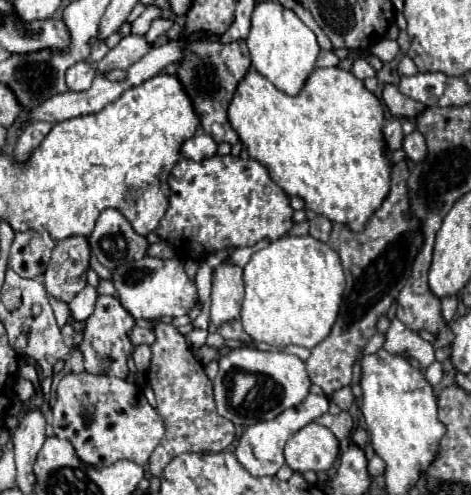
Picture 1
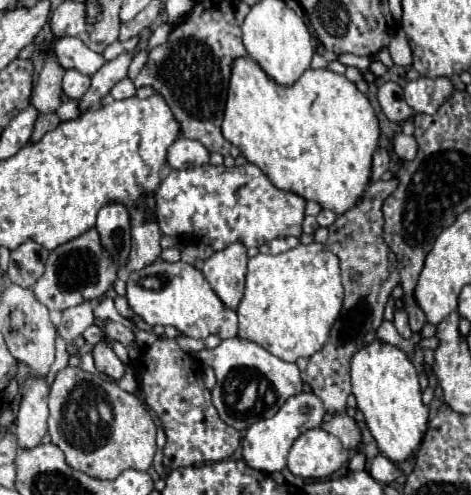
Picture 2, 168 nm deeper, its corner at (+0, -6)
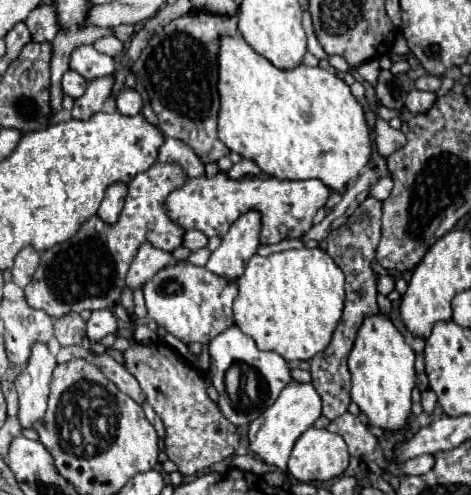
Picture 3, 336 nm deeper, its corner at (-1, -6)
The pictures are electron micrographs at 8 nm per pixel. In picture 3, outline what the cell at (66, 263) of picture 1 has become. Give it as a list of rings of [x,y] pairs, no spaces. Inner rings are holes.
[[[154,163],[148,171],[138,173],[128,183],[126,203],[114,225],[104,223],[98,215],[92,215],[90,219],[86,219],[86,223],[82,223],[82,227],[76,231],[76,235],[72,239],[58,243],[40,255],[40,265],[38,265],[32,281],[24,287],[24,297],[26,297],[28,305],[32,309],[46,311],[50,317],[62,317],[70,311],[80,313],[84,309],[88,309],[88,311],[112,309],[120,301],[120,291],[124,289],[124,277],[142,243],[152,243],[154,247],[164,249],[164,251],[174,251],[176,247],[182,245],[184,229],[178,227],[178,223],[174,223],[170,219],[170,215],[166,211],[166,197],[170,195],[170,191],[176,191],[178,187],[182,187],[184,181],[186,181],[186,173],[182,171],[182,167],[178,167],[178,163]]]

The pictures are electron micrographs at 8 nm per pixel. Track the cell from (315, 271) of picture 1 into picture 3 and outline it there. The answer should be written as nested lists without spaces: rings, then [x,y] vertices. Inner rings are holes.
[[[292,249],[272,253],[268,257],[254,255],[244,275],[238,279],[238,295],[234,299],[234,323],[256,341],[260,351],[274,351],[290,361],[308,361],[324,351],[340,321],[344,307],[344,273],[322,249]]]

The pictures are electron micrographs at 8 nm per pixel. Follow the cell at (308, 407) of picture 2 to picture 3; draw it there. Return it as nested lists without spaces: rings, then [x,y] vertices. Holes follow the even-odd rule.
[[[290,381],[282,393],[278,395],[278,399],[274,401],[274,405],[270,405],[258,419],[254,419],[250,423],[250,431],[248,431],[248,439],[250,439],[250,449],[264,461],[270,465],[276,465],[280,471],[286,471],[286,463],[290,457],[290,451],[296,443],[296,439],[314,425],[314,421],[322,415],[322,403],[320,403],[320,395],[316,393],[316,389],[312,387],[312,383],[298,383],[298,381]]]

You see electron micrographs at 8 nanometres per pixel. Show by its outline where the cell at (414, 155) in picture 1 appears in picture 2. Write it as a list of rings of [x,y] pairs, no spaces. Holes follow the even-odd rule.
[[[395,133],[395,137],[393,137],[393,151],[403,161],[415,159],[415,155],[417,155],[417,141],[415,141],[415,137],[407,137],[403,133]]]

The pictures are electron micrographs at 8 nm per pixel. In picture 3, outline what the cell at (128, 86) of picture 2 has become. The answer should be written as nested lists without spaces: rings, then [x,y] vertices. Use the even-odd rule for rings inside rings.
[[[122,89],[118,99],[116,99],[116,109],[122,115],[138,115],[142,111],[142,97],[134,89]]]

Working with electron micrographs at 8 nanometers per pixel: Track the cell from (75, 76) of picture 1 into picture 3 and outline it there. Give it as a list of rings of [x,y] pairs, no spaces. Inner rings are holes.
[[[70,69],[70,71],[64,73],[64,77],[62,77],[62,89],[64,89],[64,93],[70,95],[72,99],[82,97],[84,91],[86,91],[86,87],[88,87],[86,79],[84,79],[82,75],[78,75],[76,71]]]

